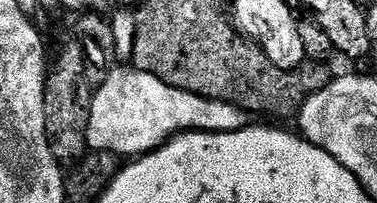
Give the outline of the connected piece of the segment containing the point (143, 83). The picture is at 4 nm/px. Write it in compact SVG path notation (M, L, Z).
M122 68L113 69L107 80L103 81L101 87L95 90L92 95L89 104L89 123L87 124L87 140L89 141L88 149L93 152L104 152L114 156L120 156L120 154L133 154L129 156L140 156L150 153L157 149L158 146L165 145L170 138L182 133L182 132L212 132L214 134L226 134L232 130L242 129L247 122L246 111L239 109L237 106L232 106L226 102L216 102L210 98L199 98L189 92L183 92L179 88L171 88L163 80L159 80L155 76L151 76L136 68L128 68L129 70L122 70Z

